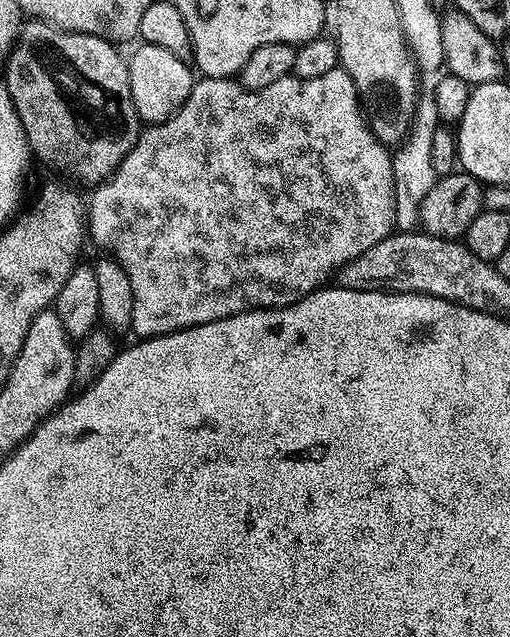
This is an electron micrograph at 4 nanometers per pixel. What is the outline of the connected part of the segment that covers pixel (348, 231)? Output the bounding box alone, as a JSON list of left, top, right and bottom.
[84,66,400,340]

